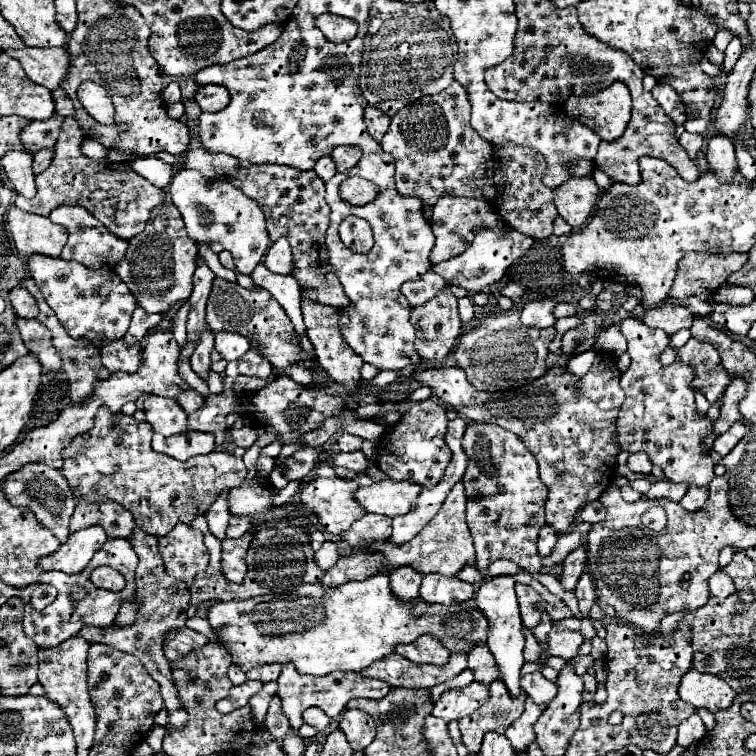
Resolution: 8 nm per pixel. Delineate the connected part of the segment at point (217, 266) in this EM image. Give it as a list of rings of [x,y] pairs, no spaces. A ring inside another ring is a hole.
[[[199,246],[199,256],[201,256],[201,260],[215,272],[215,276],[221,276],[221,278],[225,278],[225,280],[229,280],[229,282],[235,282],[235,272],[233,270],[227,270],[225,266],[221,266],[221,262],[219,262],[219,256],[209,248],[209,246]]]

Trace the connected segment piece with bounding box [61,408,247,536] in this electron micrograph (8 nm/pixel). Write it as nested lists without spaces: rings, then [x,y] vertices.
[[[101,408],[93,430],[75,436],[63,450],[61,474],[67,478],[75,500],[113,500],[133,514],[143,532],[167,536],[177,522],[189,524],[195,516],[205,514],[223,490],[239,488],[247,476],[243,458],[235,454],[215,452],[179,462],[157,454],[151,448],[151,436],[153,428],[147,422],[137,422],[125,414],[109,414],[109,410]]]

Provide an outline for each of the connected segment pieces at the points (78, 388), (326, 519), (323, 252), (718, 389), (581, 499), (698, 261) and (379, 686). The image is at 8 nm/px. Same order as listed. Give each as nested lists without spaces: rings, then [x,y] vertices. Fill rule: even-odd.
[[[25,278],[25,282],[21,282],[23,288],[27,288],[37,304],[39,304],[39,322],[43,322],[51,334],[53,334],[53,346],[59,350],[61,354],[61,360],[63,360],[63,370],[67,372],[69,376],[69,392],[71,392],[71,402],[81,402],[85,400],[91,392],[93,392],[93,386],[95,382],[99,380],[105,380],[109,378],[109,370],[105,370],[105,366],[101,364],[101,356],[99,356],[99,348],[93,346],[91,342],[85,342],[85,340],[75,340],[75,338],[69,338],[67,330],[61,326],[61,322],[57,322],[57,316],[53,314],[53,310],[47,306],[45,298],[41,298],[41,290],[37,290],[37,284],[31,280],[31,278]]]
[[[321,464],[321,468],[317,470],[317,474],[313,476],[311,482],[303,484],[303,488],[297,494],[297,502],[303,504],[305,508],[309,508],[317,518],[319,524],[323,526],[325,532],[329,534],[341,534],[341,530],[345,530],[345,526],[353,524],[357,518],[361,518],[365,514],[365,510],[361,510],[361,506],[357,506],[357,500],[353,498],[355,490],[357,490],[357,482],[355,480],[343,480],[335,474],[333,466],[329,464]]]
[[[190,131],[189,152],[185,158],[179,158],[167,152],[159,152],[154,156],[165,160],[171,166],[179,168],[193,168],[199,170],[205,178],[225,178],[233,182],[239,190],[243,190],[249,198],[257,200],[261,210],[267,218],[267,230],[271,242],[275,242],[281,236],[289,238],[291,250],[293,250],[293,272],[291,276],[299,282],[301,288],[309,292],[309,300],[317,304],[327,304],[337,310],[349,306],[349,298],[343,294],[343,286],[333,272],[329,264],[329,250],[325,244],[325,232],[329,228],[329,212],[331,208],[325,202],[325,182],[317,178],[315,170],[297,170],[291,166],[279,166],[279,164],[249,164],[235,160],[233,156],[225,154],[209,154],[203,150],[202,145],[192,137]]]
[[[689,338],[689,342],[677,350],[677,362],[683,362],[693,368],[695,378],[691,382],[693,390],[705,394],[709,402],[717,402],[723,396],[725,386],[729,386],[731,378],[721,368],[721,358],[711,344]]]
[[[601,352],[601,354],[597,354],[597,356],[595,356],[593,366],[591,366],[591,370],[583,376],[583,380],[577,380],[579,390],[573,386],[573,380],[575,380],[575,378],[573,378],[567,370],[549,370],[545,376],[537,378],[537,382],[529,382],[529,384],[527,384],[527,386],[523,386],[523,388],[507,390],[507,392],[479,392],[473,384],[469,384],[469,382],[467,382],[465,372],[463,372],[461,368],[455,368],[455,366],[453,366],[453,368],[435,368],[435,370],[417,370],[413,376],[403,378],[401,382],[417,380],[417,382],[421,382],[421,384],[425,384],[425,386],[433,388],[433,390],[435,390],[435,394],[443,400],[443,404],[445,404],[445,406],[449,406],[449,408],[455,408],[461,416],[465,416],[465,420],[491,422],[491,424],[497,424],[497,426],[501,426],[501,428],[505,428],[505,430],[509,430],[509,432],[515,432],[515,434],[521,438],[521,442],[529,448],[529,452],[537,458],[541,480],[543,480],[543,484],[545,484],[545,486],[547,486],[547,490],[549,490],[549,496],[547,496],[547,502],[545,502],[545,522],[547,522],[549,526],[553,526],[557,534],[565,534],[565,532],[567,532],[567,528],[575,522],[575,514],[577,514],[577,510],[581,510],[585,504],[589,504],[589,502],[597,500],[597,498],[601,496],[601,492],[605,490],[605,486],[609,486],[609,482],[611,482],[611,478],[613,478],[613,474],[615,474],[617,454],[619,454],[619,450],[617,450],[617,444],[613,442],[613,418],[617,418],[619,408],[621,408],[621,402],[625,400],[625,394],[623,394],[623,390],[621,390],[621,386],[619,386],[619,376],[621,376],[621,372],[619,372],[619,368],[617,368],[617,360],[615,360],[615,356],[613,356],[613,354],[605,354],[605,352]]]
[[[689,252],[681,258],[669,298],[685,302],[691,296],[709,296],[717,292],[727,278],[741,270],[747,254],[737,252]]]
[[[289,664],[283,666],[277,686],[279,686],[277,696],[283,702],[283,714],[287,716],[293,730],[301,728],[301,714],[311,706],[321,708],[329,718],[335,718],[337,714],[343,712],[345,704],[351,698],[385,698],[385,694],[391,688],[387,682],[361,678],[357,672],[333,672],[327,676],[303,676],[303,674],[297,674],[295,666],[289,666]]]

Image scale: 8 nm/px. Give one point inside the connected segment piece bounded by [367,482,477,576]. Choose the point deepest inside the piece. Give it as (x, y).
(445, 546)

